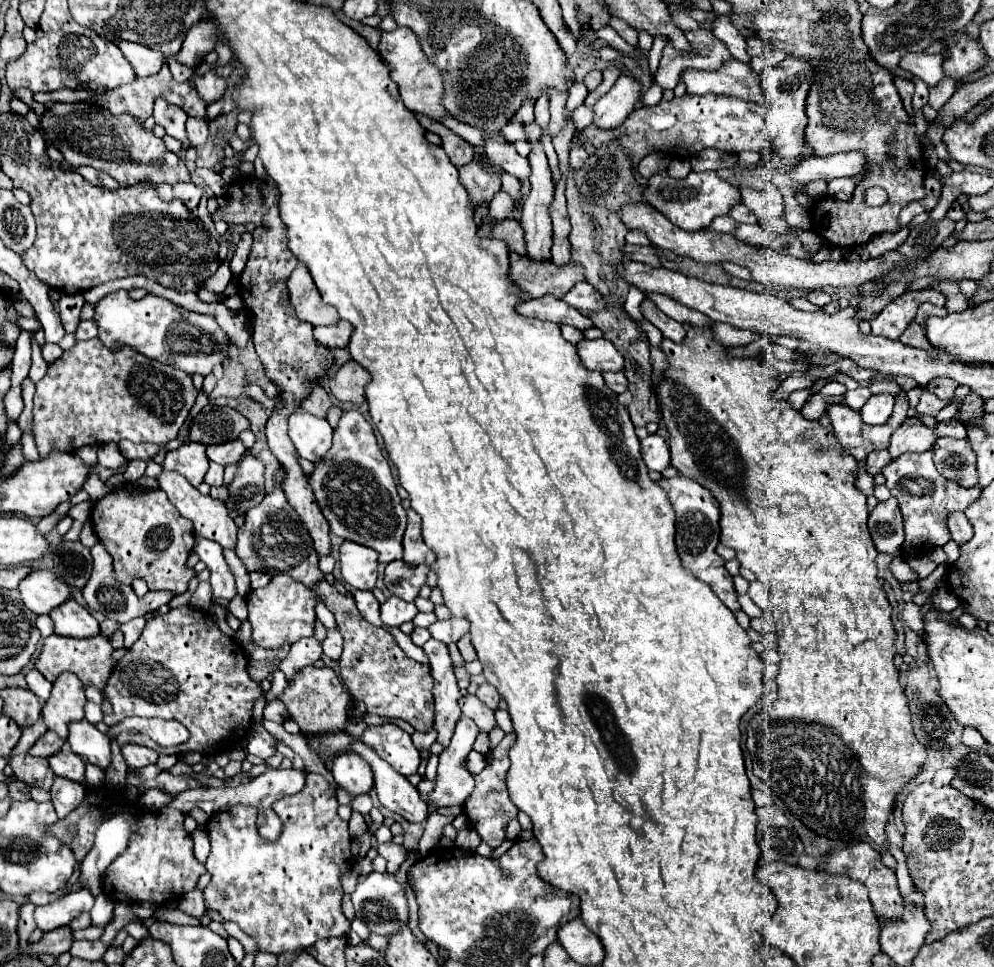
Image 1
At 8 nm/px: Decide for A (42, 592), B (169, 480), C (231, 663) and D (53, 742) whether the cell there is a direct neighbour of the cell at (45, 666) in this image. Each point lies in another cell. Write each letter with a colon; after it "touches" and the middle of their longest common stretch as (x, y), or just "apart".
A: apart
B: apart
C: touches (109, 675)
D: apart

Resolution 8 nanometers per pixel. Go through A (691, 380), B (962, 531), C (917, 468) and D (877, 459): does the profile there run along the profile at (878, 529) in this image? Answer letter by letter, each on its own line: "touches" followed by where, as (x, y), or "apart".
A: touches (870, 535)
B: apart
C: touches (902, 521)
D: apart

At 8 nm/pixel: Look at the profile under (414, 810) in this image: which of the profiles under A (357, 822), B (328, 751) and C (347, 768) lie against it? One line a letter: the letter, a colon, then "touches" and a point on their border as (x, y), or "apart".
A: apart
B: touches (350, 744)
C: touches (366, 761)

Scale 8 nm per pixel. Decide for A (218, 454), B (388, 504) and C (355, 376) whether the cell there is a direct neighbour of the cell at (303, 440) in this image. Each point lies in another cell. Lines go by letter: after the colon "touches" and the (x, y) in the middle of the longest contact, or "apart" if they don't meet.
A: apart
B: touches (329, 449)
C: apart

